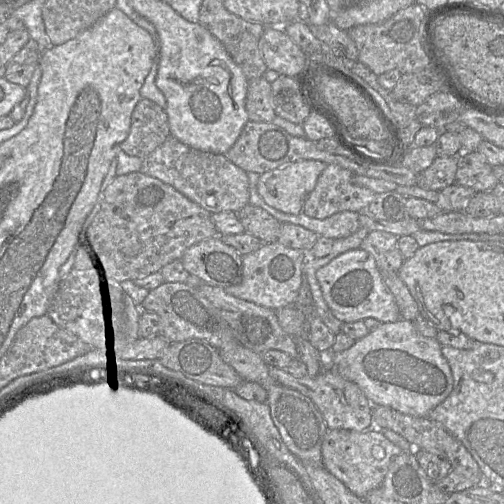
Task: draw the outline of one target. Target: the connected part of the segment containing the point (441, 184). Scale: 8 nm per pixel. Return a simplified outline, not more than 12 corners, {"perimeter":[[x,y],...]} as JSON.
{"perimeter":[[436,157],[417,175],[422,189],[455,183],[458,157]]}

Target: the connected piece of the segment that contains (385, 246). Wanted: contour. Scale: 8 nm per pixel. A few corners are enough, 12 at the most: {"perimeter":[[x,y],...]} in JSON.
{"perimeter":[[372,231],[360,248],[381,273],[398,273],[404,262],[398,238]]}

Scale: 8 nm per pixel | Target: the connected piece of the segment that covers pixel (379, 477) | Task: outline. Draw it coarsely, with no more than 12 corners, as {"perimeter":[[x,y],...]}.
{"perimeter":[[376,427],[328,429],[322,463],[365,498],[402,452]]}

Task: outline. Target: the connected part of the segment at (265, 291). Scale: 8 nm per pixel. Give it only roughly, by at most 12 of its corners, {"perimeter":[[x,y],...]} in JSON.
{"perimeter":[[264,243],[225,291],[273,311],[297,299],[306,251]]}

